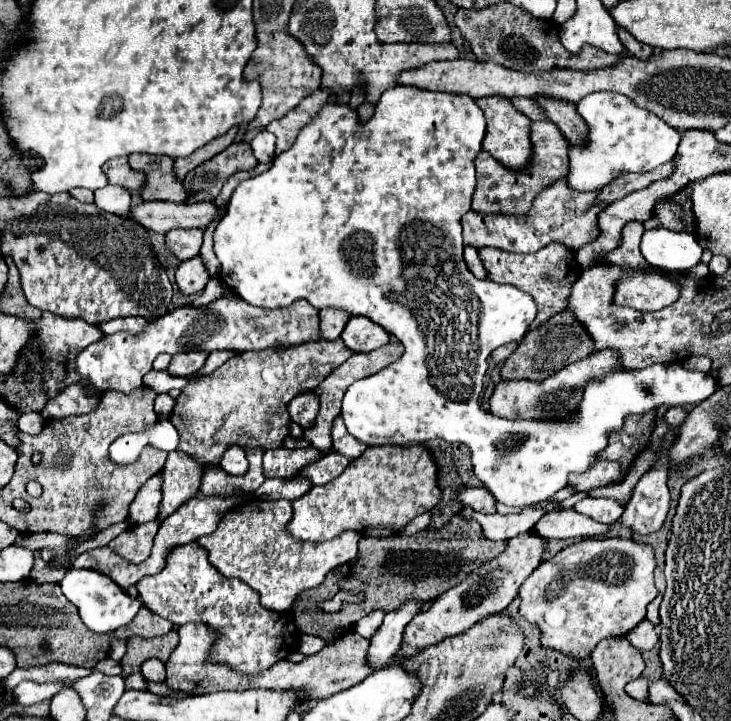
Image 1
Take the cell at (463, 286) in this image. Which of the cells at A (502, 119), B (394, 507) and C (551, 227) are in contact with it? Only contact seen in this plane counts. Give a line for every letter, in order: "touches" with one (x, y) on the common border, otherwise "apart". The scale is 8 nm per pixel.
A: touches (486, 122)
B: touches (397, 445)
C: touches (461, 227)

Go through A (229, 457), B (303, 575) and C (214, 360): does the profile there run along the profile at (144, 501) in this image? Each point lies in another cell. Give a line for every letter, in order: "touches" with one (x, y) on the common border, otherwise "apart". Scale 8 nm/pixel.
A: apart
B: apart
C: apart

